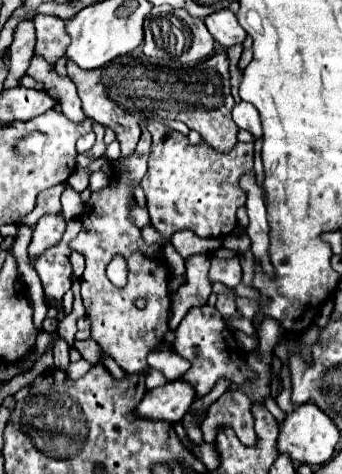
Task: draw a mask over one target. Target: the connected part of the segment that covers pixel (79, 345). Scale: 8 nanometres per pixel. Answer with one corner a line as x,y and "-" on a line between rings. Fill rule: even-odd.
75,339
75,343
73,343
73,347
83,355
83,359
87,359
87,361
91,361
91,363
99,363
101,361
101,349
97,347
97,343
93,341
93,339
87,339
87,341
77,341

